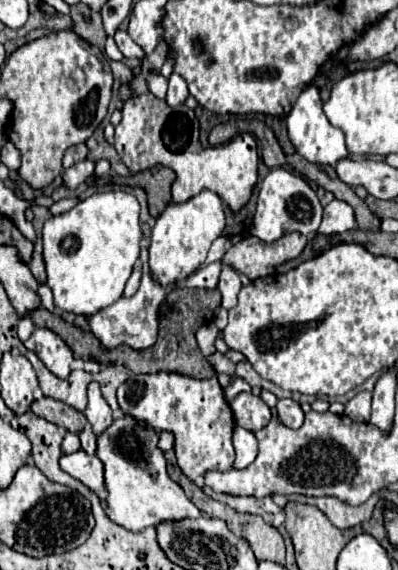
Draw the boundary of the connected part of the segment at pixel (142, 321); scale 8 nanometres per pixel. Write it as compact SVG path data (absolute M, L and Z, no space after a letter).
M147 250L141 252L141 260L143 260L143 278L141 278L141 286L135 292L135 296L131 298L119 298L115 304L111 304L109 308L103 308L101 312L87 316L89 320L89 328L91 332L103 342L103 346L107 348L117 348L123 342L135 350L145 350L149 346L155 344L157 340L157 308L159 304L165 300L167 296L167 288L163 288L161 284L155 284L149 278L149 268L147 268Z

